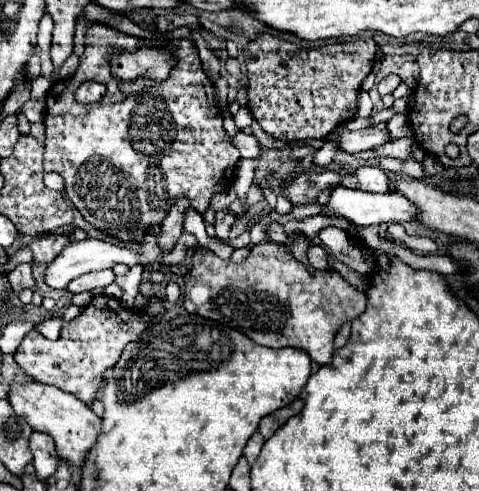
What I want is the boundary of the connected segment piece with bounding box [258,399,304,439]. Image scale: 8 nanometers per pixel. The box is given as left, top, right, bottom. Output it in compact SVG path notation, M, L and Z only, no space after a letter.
M296 399L290 407L284 407L284 409L278 409L278 411L274 411L274 413L266 415L266 417L260 421L258 431L262 433L262 437L264 437L264 439L270 439L270 437L274 435L274 431L276 431L278 427L282 427L282 425L286 423L286 419L288 419L288 417L298 415L298 413L302 411L302 407L304 407L302 399Z

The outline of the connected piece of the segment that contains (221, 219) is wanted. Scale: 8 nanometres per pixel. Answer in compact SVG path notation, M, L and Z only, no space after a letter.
M222 211L216 217L218 217L218 221L216 221L216 235L218 235L218 239L228 241L228 233L230 233L230 229L234 225L234 215L230 215L228 211Z

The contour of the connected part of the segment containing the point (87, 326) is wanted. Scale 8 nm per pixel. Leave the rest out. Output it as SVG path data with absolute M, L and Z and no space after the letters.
M96 295L92 299L92 303L88 307L84 307L82 315L78 315L76 319L68 321L62 325L60 329L60 337L56 341L50 341L46 339L44 335L36 333L36 331L30 331L24 341L20 343L18 351L14 353L16 357L16 363L28 373L30 379L38 381L38 383L46 383L46 385L54 385L66 393L72 393L74 397L78 397L80 401L84 401L86 405L90 405L96 397L96 391L100 389L102 385L102 377L106 371L110 371L118 357L122 355L122 349L130 343L130 341L136 341L136 337L152 323L152 315L154 313L162 313L164 307L162 307L162 301L160 299L152 299L146 307L144 313L134 313L134 311L128 311L124 309L114 297L104 297L104 295Z

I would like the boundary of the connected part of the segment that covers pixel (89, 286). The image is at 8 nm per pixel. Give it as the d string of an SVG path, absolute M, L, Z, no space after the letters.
M110 269L106 271L94 271L94 273L88 273L88 275L82 275L74 281L70 281L70 285L66 287L66 291L70 293L82 293L82 291L92 291L92 289L98 289L98 287L106 287L114 281L114 273Z

